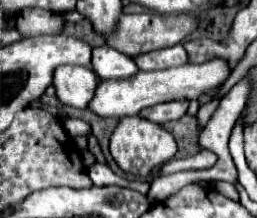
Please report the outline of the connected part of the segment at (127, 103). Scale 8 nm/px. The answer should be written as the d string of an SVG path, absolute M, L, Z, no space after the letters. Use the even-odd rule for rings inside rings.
M212 59L202 65L182 65L182 67L172 67L164 71L138 71L130 79L120 79L120 81L100 81L96 87L96 93L92 101L88 103L88 109L100 117L130 117L138 115L140 109L152 107L156 103L164 101L176 101L176 99L186 99L190 103L188 115L198 113L198 97L218 85L222 85L228 79L228 63L222 59Z

